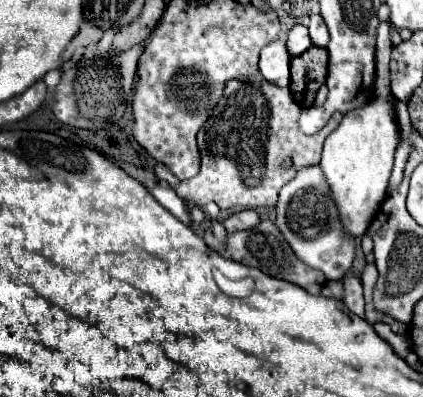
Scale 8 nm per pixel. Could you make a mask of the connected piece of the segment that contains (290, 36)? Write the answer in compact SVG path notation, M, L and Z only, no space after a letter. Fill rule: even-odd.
M297 23L289 33L287 33L287 45L289 45L289 53L293 53L293 57L305 53L313 43L309 37L309 29L301 23Z

